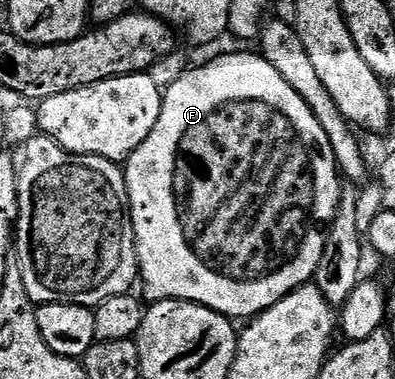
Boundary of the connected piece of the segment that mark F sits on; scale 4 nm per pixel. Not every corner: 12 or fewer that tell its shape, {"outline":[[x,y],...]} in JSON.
{"outline":[[257,52],[187,68],[125,162],[149,300],[253,319],[322,187]]}

